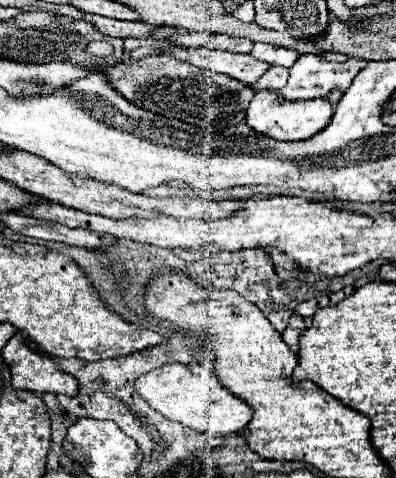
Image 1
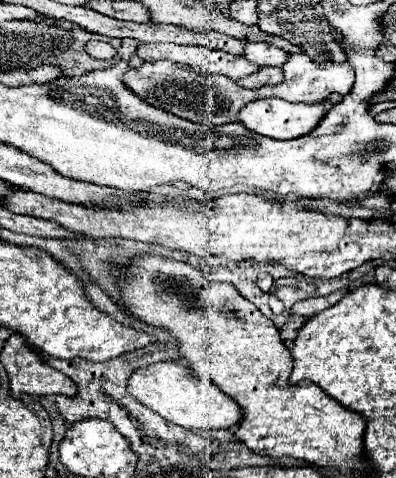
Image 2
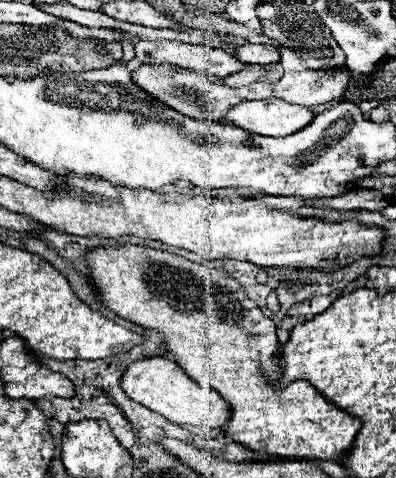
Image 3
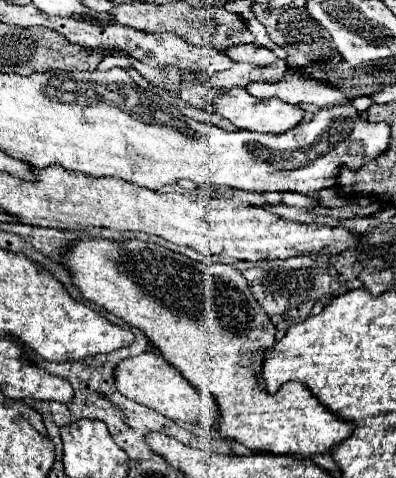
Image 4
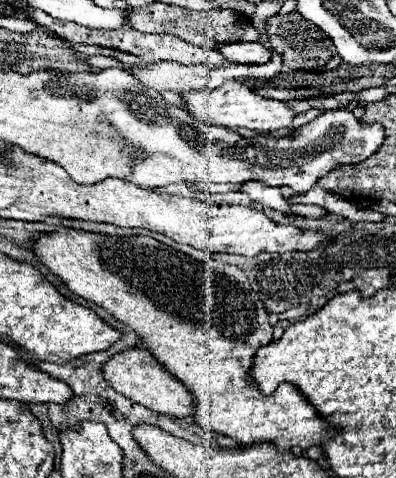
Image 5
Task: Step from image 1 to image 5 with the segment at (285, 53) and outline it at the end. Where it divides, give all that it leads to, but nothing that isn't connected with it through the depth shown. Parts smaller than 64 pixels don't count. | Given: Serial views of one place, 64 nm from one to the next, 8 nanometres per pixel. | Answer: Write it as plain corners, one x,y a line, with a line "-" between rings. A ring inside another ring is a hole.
258,42
220,44
218,52
228,62
238,62
238,64
264,64
270,60
270,52
266,48
262,48

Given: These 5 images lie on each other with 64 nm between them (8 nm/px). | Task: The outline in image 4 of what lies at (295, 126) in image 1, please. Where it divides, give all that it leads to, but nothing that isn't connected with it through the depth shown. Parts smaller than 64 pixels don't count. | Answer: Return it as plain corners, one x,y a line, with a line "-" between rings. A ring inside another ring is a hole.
234,86
234,88
230,88
230,90
224,90
224,92
214,100
212,110
214,110
216,114
220,114
222,118
226,118
228,122
232,122
236,128
254,130
254,132
266,132
266,134
282,134
282,132
294,128
294,126
302,120
302,116
304,116
304,110
300,110
298,106
286,104
286,102
276,100
276,98
268,98
268,100
254,98
254,96
248,94
246,88
242,88
242,86

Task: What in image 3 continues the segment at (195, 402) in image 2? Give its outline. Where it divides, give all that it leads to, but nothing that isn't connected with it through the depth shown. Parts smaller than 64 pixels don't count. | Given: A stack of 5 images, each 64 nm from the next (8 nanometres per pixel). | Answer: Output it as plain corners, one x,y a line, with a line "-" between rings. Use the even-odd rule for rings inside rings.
152,356
132,362
124,370
120,386
134,402
166,416
170,422
176,422
180,426
220,428
228,420
228,404
222,400
222,396
214,388
200,388
186,376
184,370
180,370
180,366
174,360
166,356

